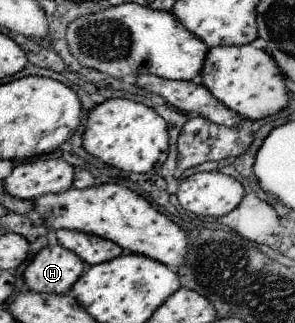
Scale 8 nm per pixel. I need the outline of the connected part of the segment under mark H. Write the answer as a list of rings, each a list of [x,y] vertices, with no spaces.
[[[60,244],[46,246],[24,271],[24,283],[40,294],[66,295],[87,271],[82,257]]]

